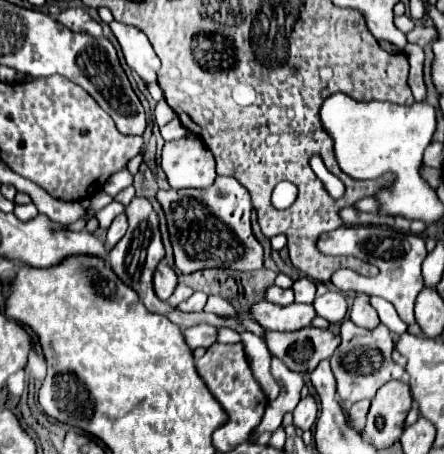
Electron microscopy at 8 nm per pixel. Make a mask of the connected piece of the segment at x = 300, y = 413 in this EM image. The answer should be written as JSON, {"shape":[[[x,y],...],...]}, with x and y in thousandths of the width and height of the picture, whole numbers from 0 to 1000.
{"shape":[[[689,870],[689,874],[676,879],[676,888],[662,901],[662,936],[685,945],[685,949],[703,945],[707,927],[712,927],[712,914],[716,914],[712,879],[703,870]]]}

